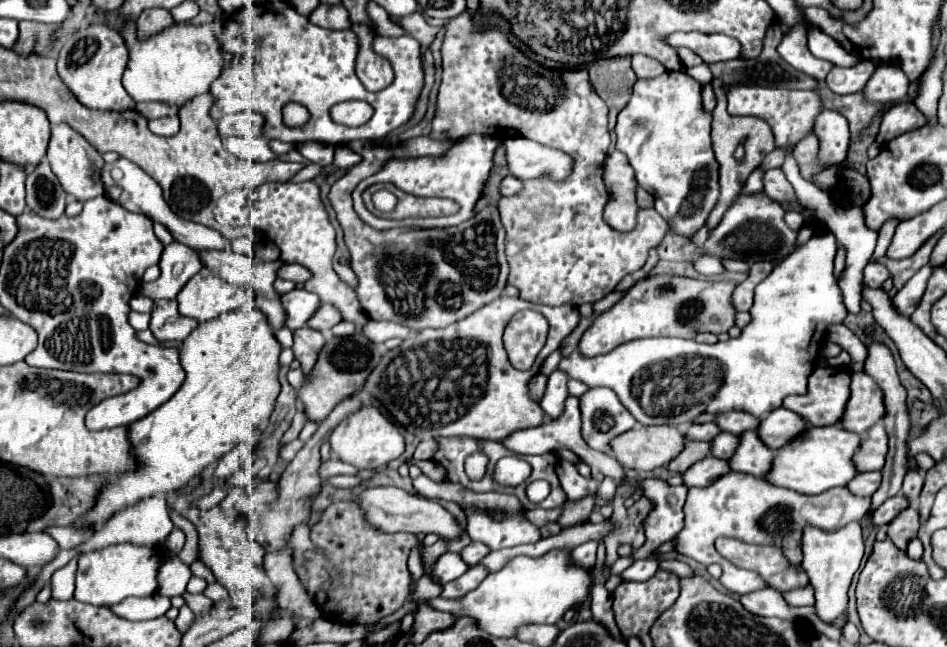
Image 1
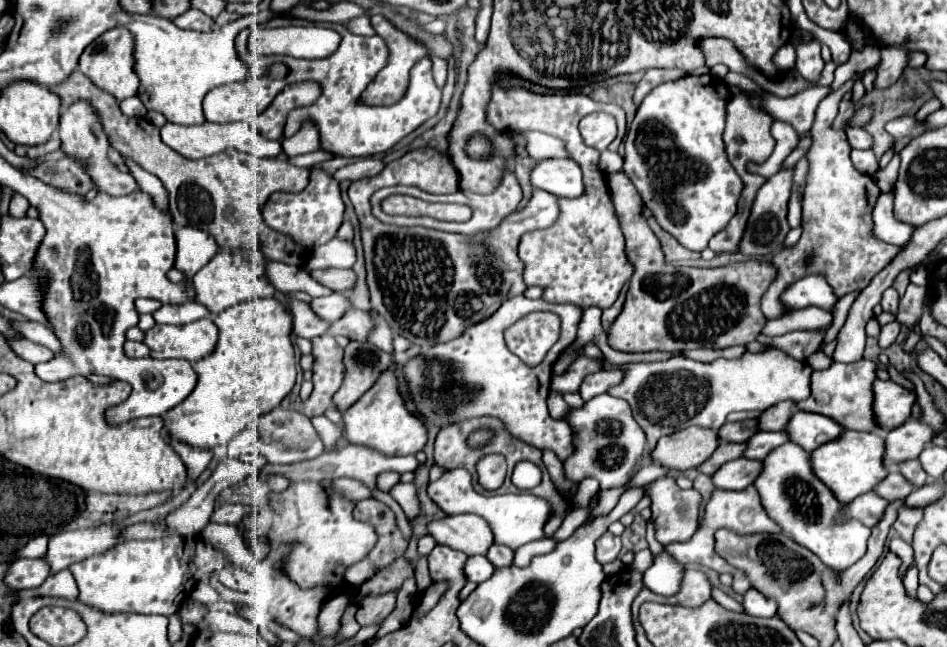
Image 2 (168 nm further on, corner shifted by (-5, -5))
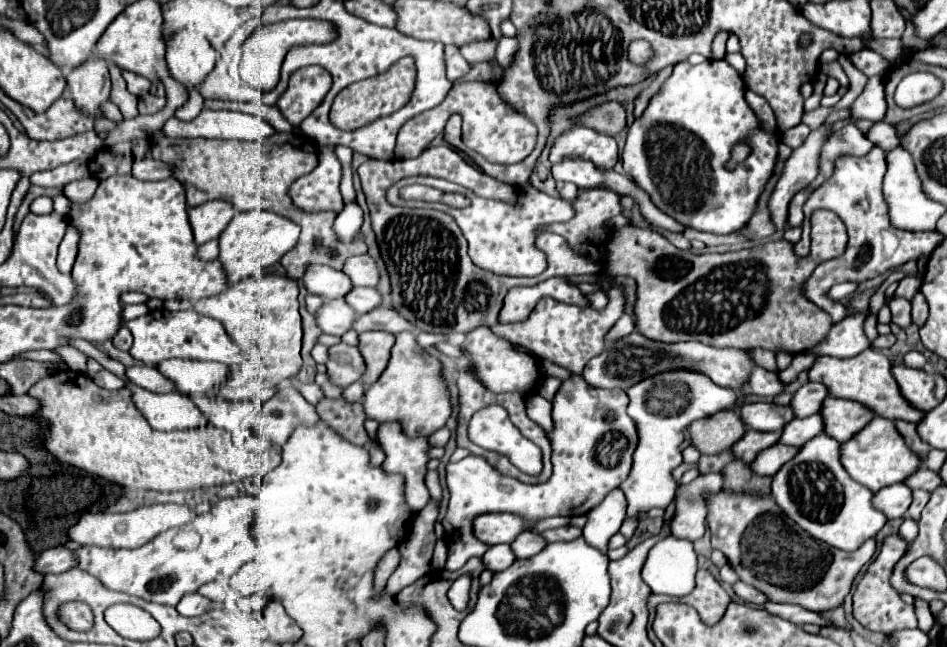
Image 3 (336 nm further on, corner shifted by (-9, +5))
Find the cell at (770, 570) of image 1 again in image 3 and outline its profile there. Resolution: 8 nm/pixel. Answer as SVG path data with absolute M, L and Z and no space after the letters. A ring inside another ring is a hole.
M716 492L716 494L704 494L706 508L708 508L708 528L712 532L712 548L724 552L730 566L738 574L738 578L760 592L768 596L770 602L782 602L782 604L798 604L812 612L826 612L844 602L844 596L850 592L852 582L860 568L870 562L876 542L874 538L866 540L856 552L842 552L834 546L828 546L820 540L814 540L806 530L796 526L774 502L774 498L768 492ZM804 578L820 578L814 586L810 582L802 582Z

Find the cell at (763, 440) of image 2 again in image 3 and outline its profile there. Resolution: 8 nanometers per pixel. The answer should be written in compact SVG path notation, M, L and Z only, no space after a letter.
M814 414L808 418L796 418L782 430L782 444L790 446L802 446L804 442L812 440L814 436L824 434L824 418L822 414Z

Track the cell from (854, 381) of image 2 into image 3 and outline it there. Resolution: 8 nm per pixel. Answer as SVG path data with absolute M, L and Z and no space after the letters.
M868 348L862 354L852 356L852 358L844 358L844 360L824 356L824 358L818 358L814 362L808 376L810 376L812 382L826 384L834 398L856 400L856 402L872 408L876 414L880 414L884 418L890 418L890 420L902 418L902 420L908 420L908 422L910 420L920 422L920 418L924 418L922 410L916 410L906 398L902 398L900 388L896 386L896 380L892 378L892 364L890 364L890 360L886 358L884 352Z

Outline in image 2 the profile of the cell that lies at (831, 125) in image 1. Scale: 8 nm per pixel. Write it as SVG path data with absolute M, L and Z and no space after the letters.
M848 126L846 128L846 136L848 136L848 144L852 148L862 148L862 150L868 150L872 146L872 136L862 130L862 128L856 128L856 126Z

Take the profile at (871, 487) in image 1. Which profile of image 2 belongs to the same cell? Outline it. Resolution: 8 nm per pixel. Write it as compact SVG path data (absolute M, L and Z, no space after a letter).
M896 468L890 470L888 476L880 484L876 484L876 488L874 488L874 492L878 496L884 496L884 500L888 500L888 502L890 500L896 500L896 498L904 500L912 490L914 488L906 482L906 478Z

